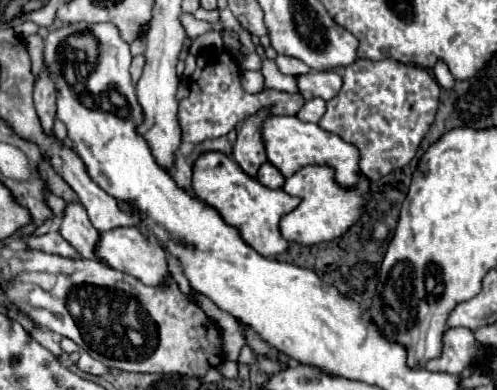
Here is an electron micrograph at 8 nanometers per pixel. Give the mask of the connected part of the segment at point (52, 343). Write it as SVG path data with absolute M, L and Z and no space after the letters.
M34 327L32 331L30 331L30 335L40 343L40 345L44 345L46 349L50 349L56 357L62 353L62 349L60 349L60 343L58 343L58 339L54 337L54 333L52 331L48 331L48 329L38 329L38 327Z

